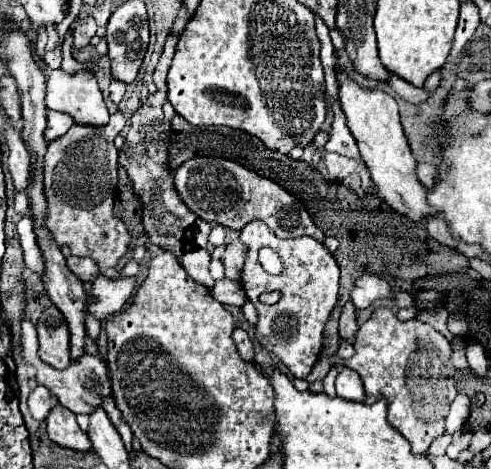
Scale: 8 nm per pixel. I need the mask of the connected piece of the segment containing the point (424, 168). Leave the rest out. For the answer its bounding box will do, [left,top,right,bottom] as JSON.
[418,163,436,189]

